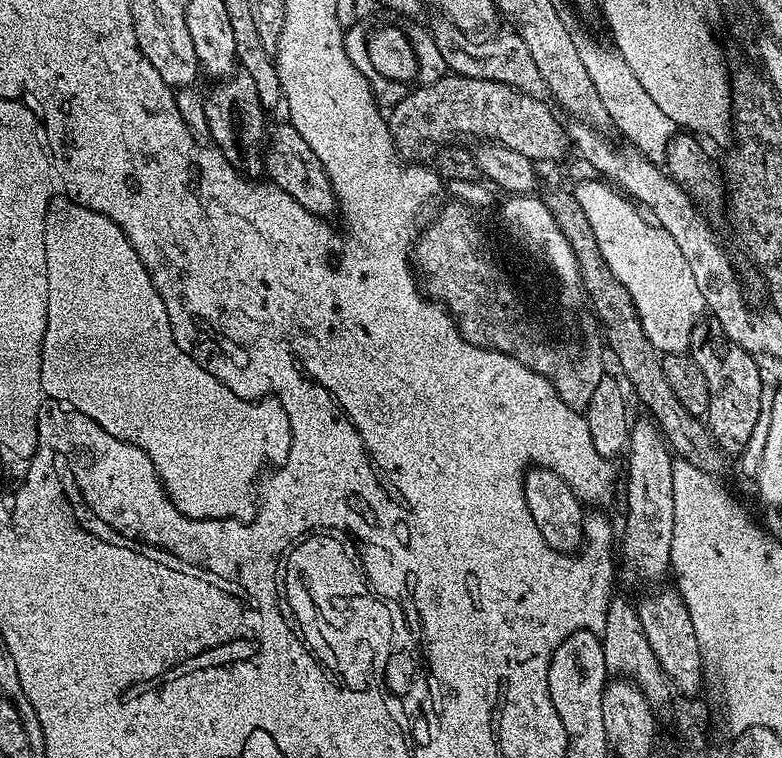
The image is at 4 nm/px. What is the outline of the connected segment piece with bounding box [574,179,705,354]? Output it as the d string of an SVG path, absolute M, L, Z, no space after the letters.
M599 179L579 181L575 187L576 201L590 222L598 250L612 276L628 293L646 338L661 354L684 352L692 326L705 307L694 283L694 274L690 274L690 265L682 258L682 250L678 250L678 242L674 242L664 228L647 219L644 221L636 213L637 205L615 187Z

